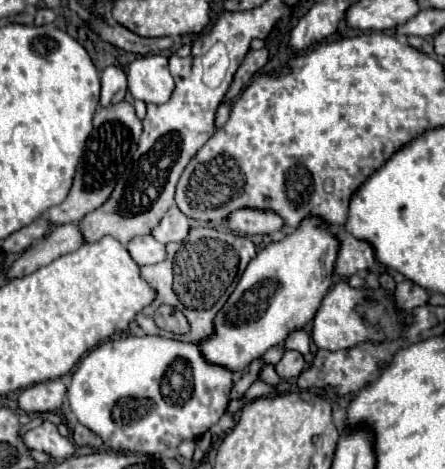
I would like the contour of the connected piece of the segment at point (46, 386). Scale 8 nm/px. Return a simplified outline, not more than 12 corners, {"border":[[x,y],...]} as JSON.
{"border":[[47,380],[25,388],[17,400],[27,414],[55,412],[65,384]]}

